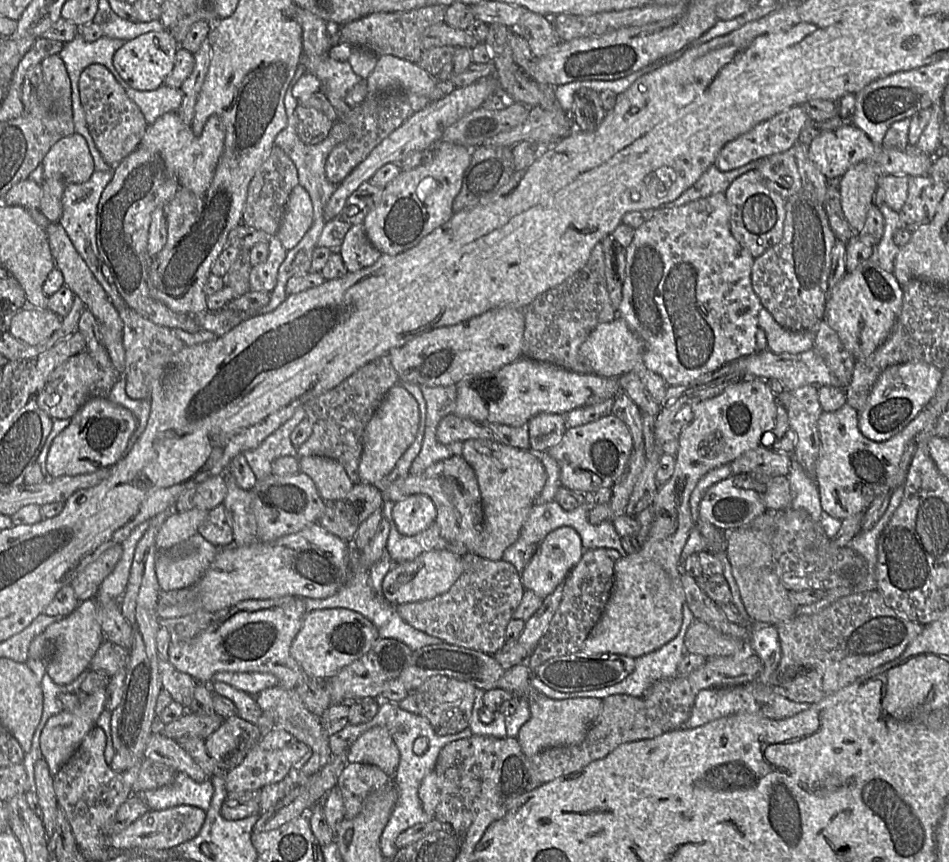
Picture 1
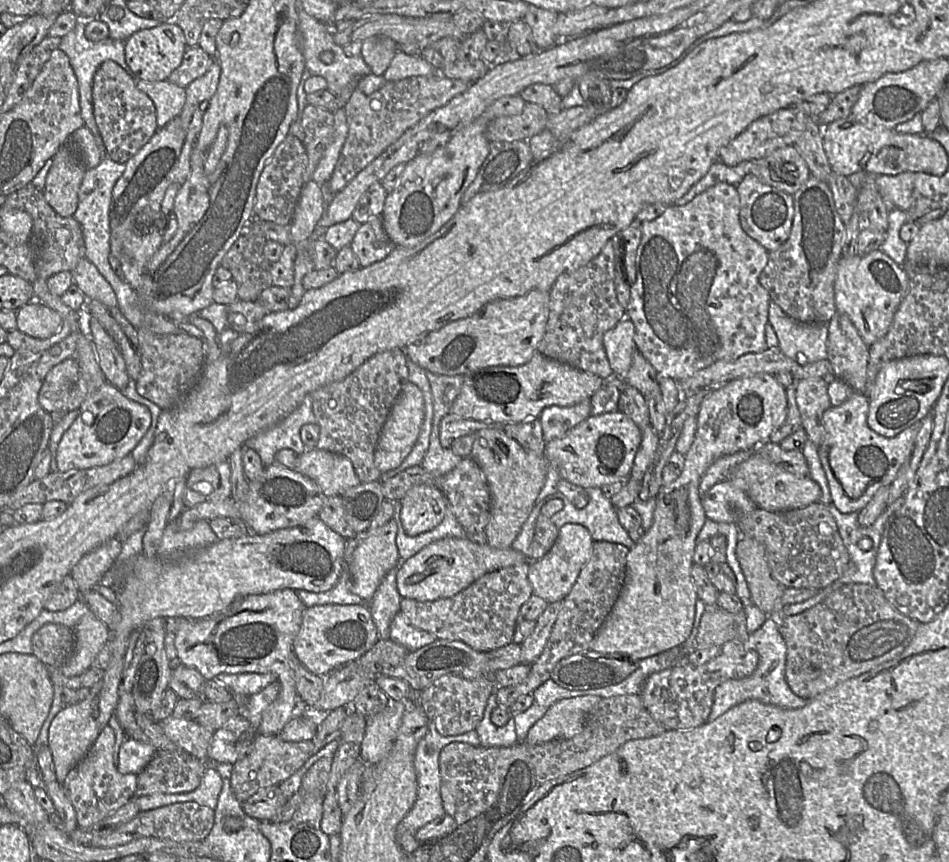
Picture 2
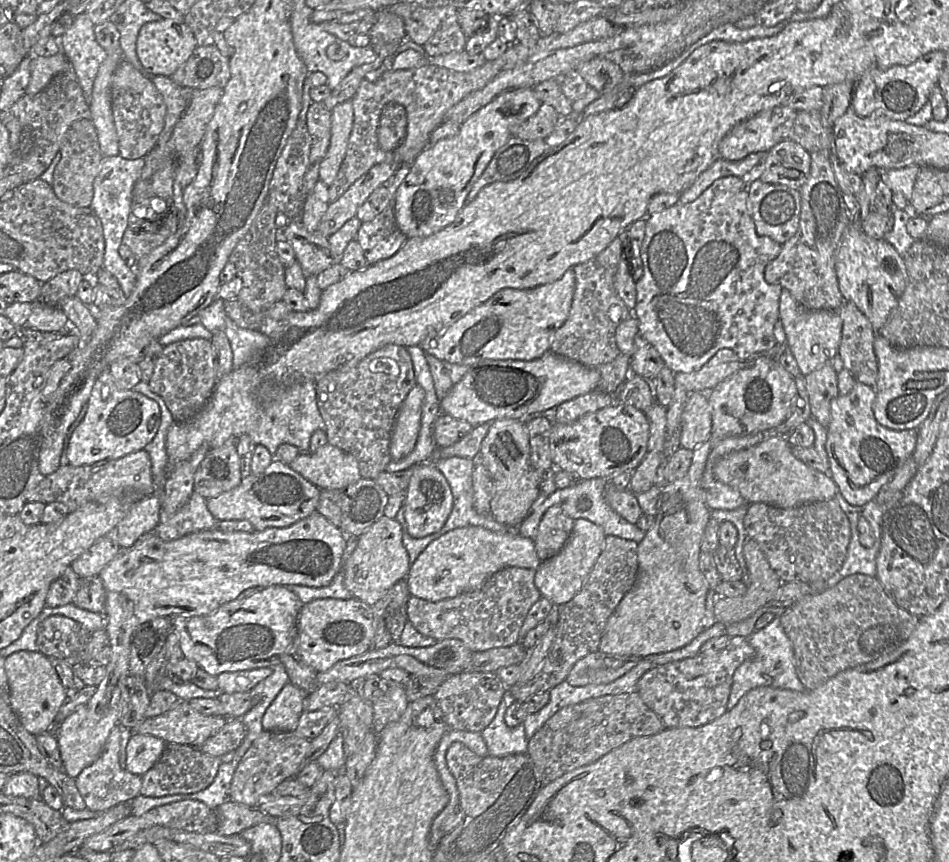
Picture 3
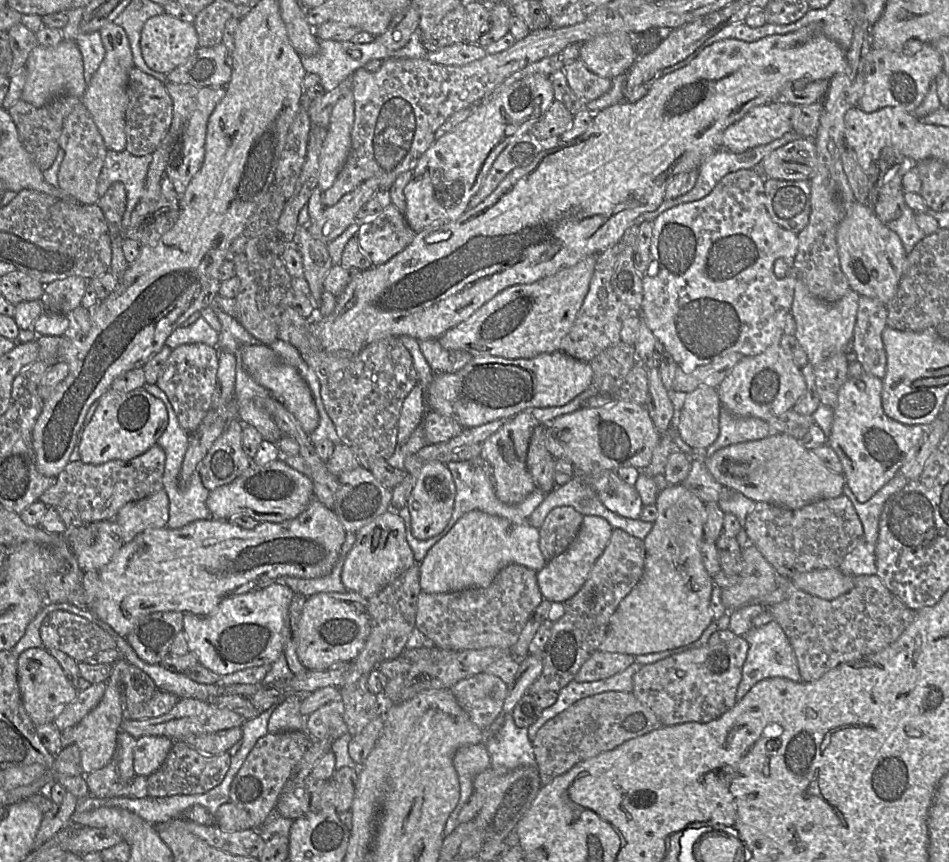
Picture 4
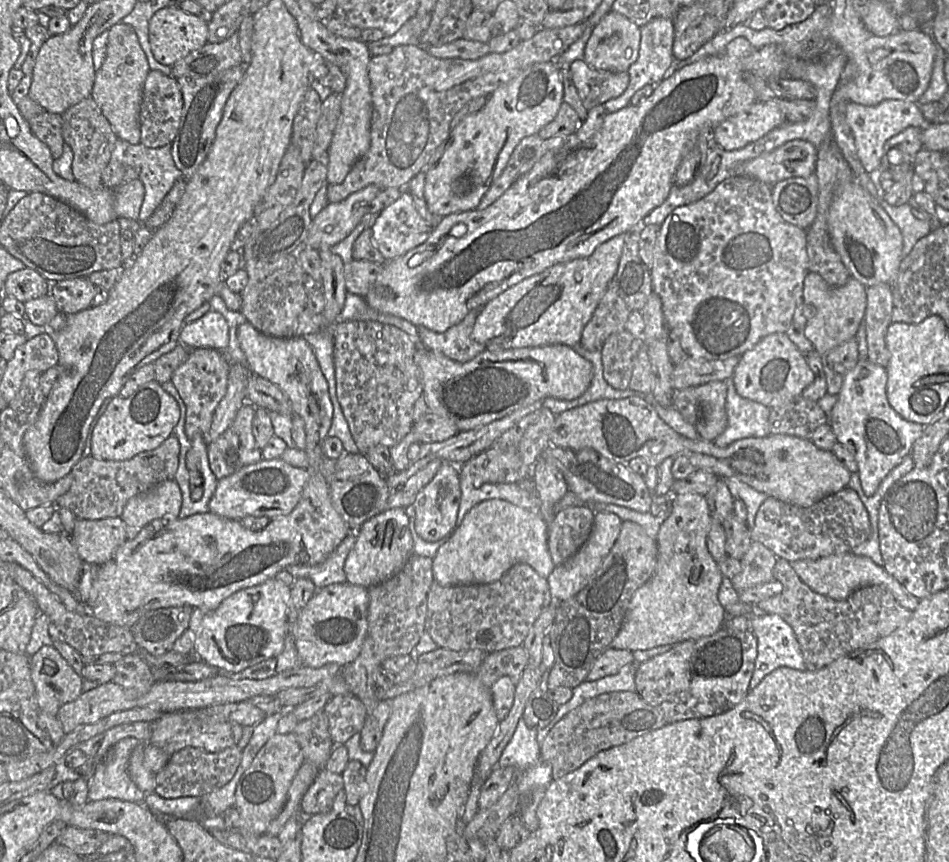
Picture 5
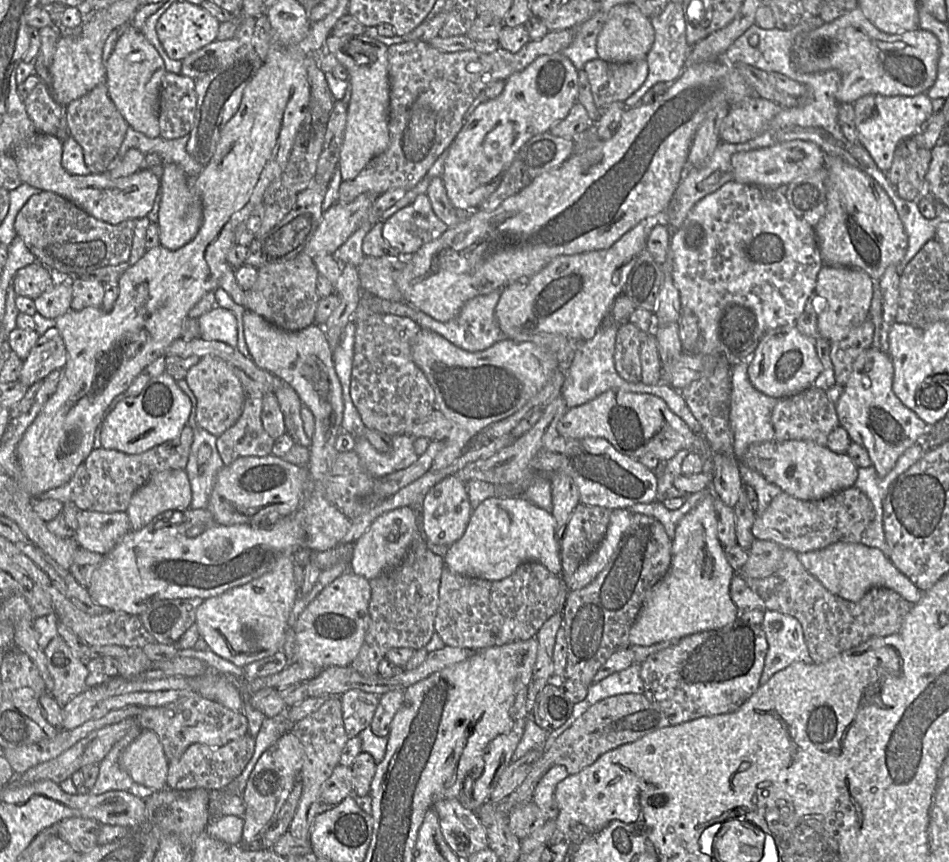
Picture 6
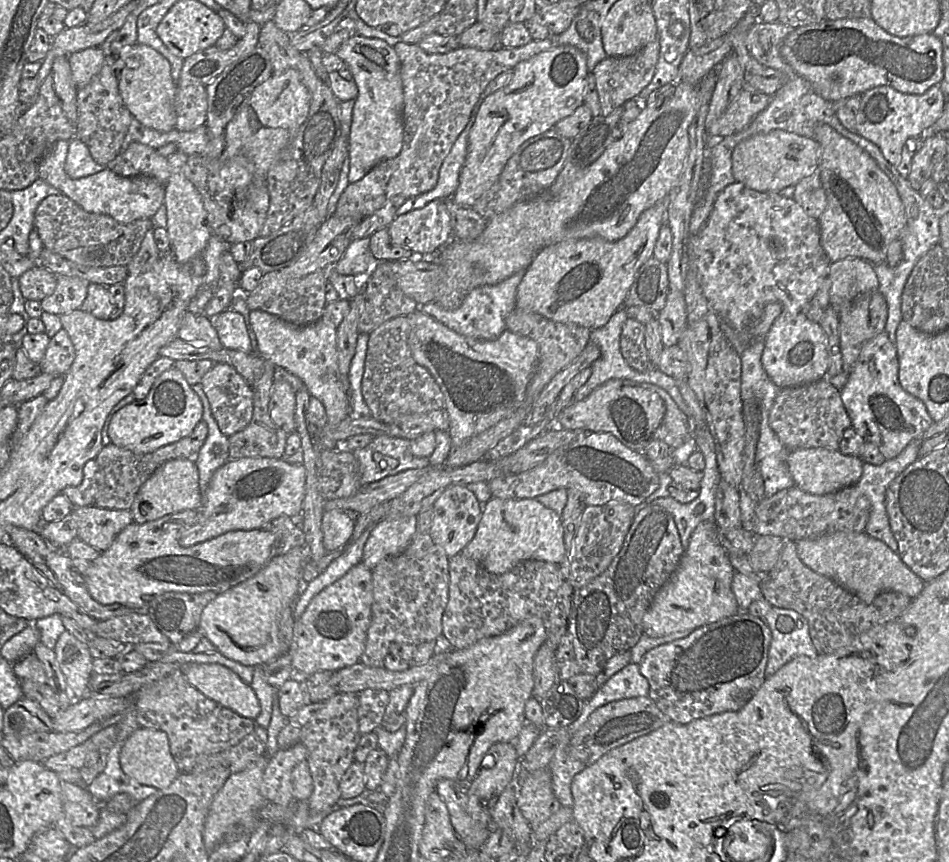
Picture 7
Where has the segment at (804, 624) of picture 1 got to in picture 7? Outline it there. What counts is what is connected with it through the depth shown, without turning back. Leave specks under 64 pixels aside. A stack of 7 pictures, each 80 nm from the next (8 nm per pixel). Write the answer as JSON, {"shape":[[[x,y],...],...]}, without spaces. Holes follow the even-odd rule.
{"shape":[[[790,540],[785,541],[780,558],[773,569],[764,574],[767,576],[761,581],[763,597],[773,607],[794,610],[807,619],[810,636],[819,655],[831,654],[847,646],[871,628],[897,619],[912,601],[911,597],[900,592],[885,591],[867,604],[830,578],[814,572],[806,566],[798,556],[796,542]]]}

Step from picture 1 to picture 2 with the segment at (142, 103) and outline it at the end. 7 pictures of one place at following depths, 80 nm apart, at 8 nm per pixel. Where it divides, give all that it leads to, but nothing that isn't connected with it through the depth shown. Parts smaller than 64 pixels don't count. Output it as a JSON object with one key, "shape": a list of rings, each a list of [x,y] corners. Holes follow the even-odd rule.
{"shape":[[[168,79],[163,81],[137,80],[137,87],[153,101],[159,128],[164,128],[182,111],[186,99],[184,87]]]}

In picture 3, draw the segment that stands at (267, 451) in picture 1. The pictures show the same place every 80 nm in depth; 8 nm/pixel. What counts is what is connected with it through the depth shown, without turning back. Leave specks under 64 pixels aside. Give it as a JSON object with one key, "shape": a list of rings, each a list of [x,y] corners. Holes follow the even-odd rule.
{"shape":[[[306,381],[262,396],[260,416],[248,434],[256,444],[265,446],[273,455],[283,443],[296,446],[300,452],[308,452],[311,435],[318,429],[324,430],[324,426],[316,401],[316,381]]]}

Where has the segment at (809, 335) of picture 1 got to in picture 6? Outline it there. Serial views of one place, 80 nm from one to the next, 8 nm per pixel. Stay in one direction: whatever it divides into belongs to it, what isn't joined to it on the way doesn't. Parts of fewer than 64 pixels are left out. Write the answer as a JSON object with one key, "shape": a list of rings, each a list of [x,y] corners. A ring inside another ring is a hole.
{"shape":[[[823,264],[814,289],[816,295],[825,300],[825,305],[817,303],[814,307],[818,313],[817,330],[820,337],[827,339],[831,344],[838,342],[865,321],[873,297],[873,282],[863,270]]]}

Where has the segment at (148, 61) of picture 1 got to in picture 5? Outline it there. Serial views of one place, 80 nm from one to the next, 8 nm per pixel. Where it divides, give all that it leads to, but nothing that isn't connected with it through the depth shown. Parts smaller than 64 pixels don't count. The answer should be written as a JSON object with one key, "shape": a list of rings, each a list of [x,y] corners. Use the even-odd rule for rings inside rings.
{"shape":[[[173,3],[157,11],[149,22],[149,43],[154,58],[161,64],[173,66],[191,52],[207,43],[208,21],[181,9]]]}

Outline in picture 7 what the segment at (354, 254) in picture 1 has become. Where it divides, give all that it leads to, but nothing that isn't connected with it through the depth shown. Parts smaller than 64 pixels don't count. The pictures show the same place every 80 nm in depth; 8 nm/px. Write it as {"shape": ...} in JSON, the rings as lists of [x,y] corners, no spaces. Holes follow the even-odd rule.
{"shape":[[[445,199],[433,200],[422,208],[396,216],[388,226],[388,230],[395,244],[410,249],[414,254],[434,254],[454,237]]]}

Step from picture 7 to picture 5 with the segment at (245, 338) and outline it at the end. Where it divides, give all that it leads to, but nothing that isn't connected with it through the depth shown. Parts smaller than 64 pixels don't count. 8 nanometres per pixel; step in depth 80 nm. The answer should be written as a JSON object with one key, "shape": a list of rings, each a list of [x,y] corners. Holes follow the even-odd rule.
{"shape":[[[210,310],[200,319],[182,327],[179,345],[188,349],[212,348],[224,351],[229,342],[229,327],[222,314]]]}

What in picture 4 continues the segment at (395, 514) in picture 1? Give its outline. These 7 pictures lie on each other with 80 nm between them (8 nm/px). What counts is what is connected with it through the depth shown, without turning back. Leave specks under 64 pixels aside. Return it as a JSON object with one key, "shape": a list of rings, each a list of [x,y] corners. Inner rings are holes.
{"shape":[[[411,454],[406,457],[404,469],[415,479],[415,485],[407,502],[411,516],[412,534],[426,540],[441,533],[449,523],[455,504],[456,486],[447,465],[439,461],[427,461]]]}

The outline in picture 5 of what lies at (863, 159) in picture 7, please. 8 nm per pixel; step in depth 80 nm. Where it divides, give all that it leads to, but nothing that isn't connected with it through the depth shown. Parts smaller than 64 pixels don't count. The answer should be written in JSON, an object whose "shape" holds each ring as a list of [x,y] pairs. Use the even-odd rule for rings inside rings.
{"shape":[[[855,180],[843,184],[830,204],[827,224],[831,244],[852,278],[866,288],[894,282],[903,260],[903,238],[876,197]]]}

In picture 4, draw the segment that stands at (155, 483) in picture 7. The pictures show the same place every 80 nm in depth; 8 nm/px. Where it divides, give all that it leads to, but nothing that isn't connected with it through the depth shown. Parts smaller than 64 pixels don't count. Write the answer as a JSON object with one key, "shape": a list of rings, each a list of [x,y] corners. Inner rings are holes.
{"shape":[[[164,489],[143,499],[128,502],[115,516],[124,544],[148,528],[165,527],[168,519],[169,498]]]}

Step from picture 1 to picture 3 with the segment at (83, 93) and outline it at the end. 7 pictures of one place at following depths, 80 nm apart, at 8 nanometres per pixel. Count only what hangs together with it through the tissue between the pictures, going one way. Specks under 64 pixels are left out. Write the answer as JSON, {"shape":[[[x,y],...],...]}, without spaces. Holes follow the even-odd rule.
{"shape":[[[123,60],[113,74],[111,97],[119,155],[130,160],[145,157],[157,145],[165,126],[167,109],[162,95],[148,76]]]}

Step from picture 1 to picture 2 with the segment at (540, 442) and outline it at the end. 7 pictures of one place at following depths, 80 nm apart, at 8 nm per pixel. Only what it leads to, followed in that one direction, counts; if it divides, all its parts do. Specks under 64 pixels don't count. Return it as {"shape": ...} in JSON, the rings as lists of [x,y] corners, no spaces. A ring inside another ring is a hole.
{"shape":[[[590,398],[569,407],[550,406],[545,408],[538,416],[545,442],[548,443],[554,439],[561,438],[589,417],[590,412]]]}

